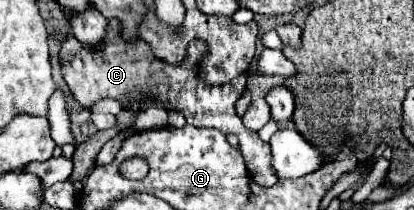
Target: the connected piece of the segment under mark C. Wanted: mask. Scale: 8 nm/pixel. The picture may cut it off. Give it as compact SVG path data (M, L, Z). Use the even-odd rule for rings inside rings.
M109 20L105 40L95 50L85 48L75 36L69 36L61 46L61 72L73 98L83 108L91 108L101 98L115 98L123 104L125 110L133 112L141 112L151 106L183 112L187 124L193 124L197 128L217 128L223 134L235 134L239 138L239 148L247 162L247 168L259 186L273 186L277 182L277 176L273 172L273 160L269 156L269 144L257 144L257 132L245 128L243 120L235 114L235 102L247 86L245 74L233 78L227 86L205 84L199 66L209 48L203 40L193 40L193 48L187 52L185 60L177 64L157 60L149 54L141 54L137 48L139 40L127 42L123 38L119 20Z

